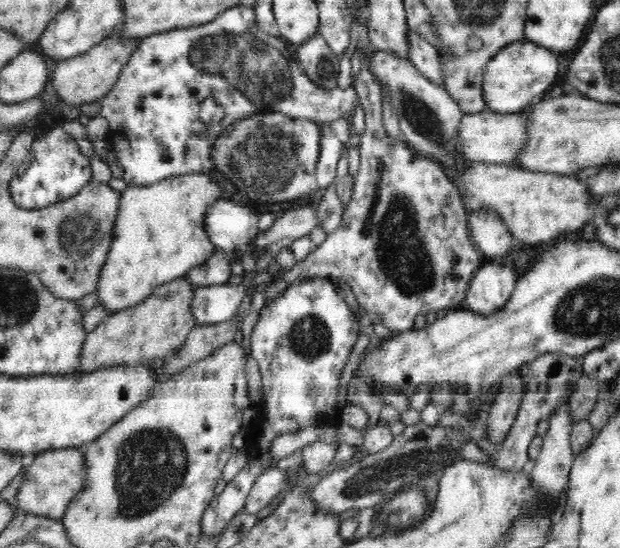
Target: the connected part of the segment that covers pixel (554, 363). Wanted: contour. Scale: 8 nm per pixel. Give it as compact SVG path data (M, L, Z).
M547 353L537 357L534 361L524 364L517 373L522 376L525 374L524 395L522 395L522 403L512 424L511 432L506 437L503 444L493 444L489 441L488 433L486 433L486 425L484 423L470 423L466 420L464 414L451 411L441 411L438 425L447 427L457 427L459 431L464 431L466 438L473 444L478 445L482 451L486 451L489 455L488 466L496 469L507 469L508 471L525 471L531 463L529 457L529 445L532 439L537 436L536 425L540 419L547 420L549 415L562 402L565 402L575 390L575 383L583 374L583 363L579 357L568 356L562 353Z

